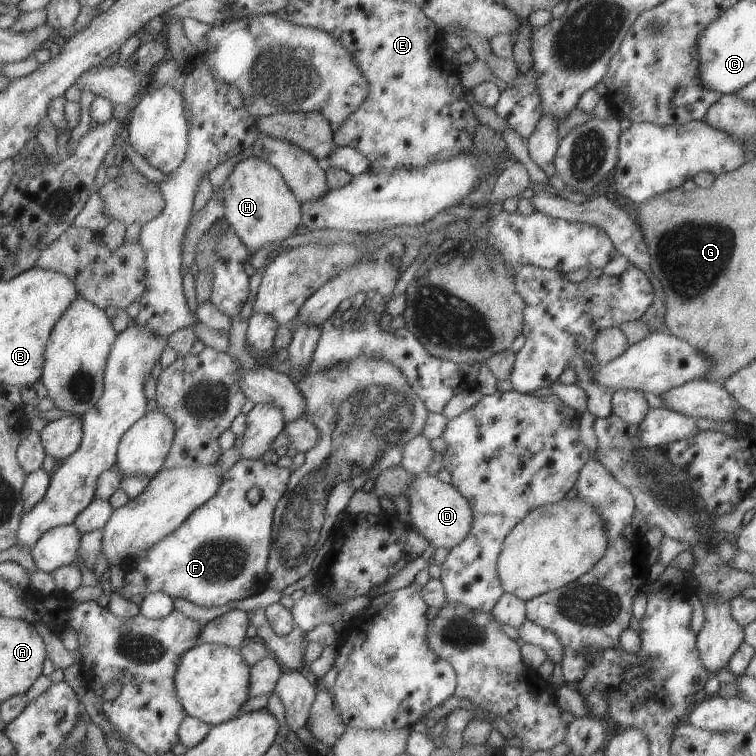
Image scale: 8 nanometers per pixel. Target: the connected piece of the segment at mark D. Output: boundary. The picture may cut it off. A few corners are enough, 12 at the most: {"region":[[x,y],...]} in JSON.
{"region":[[422,473],[403,490],[409,522],[434,548],[463,542],[469,502]]}

